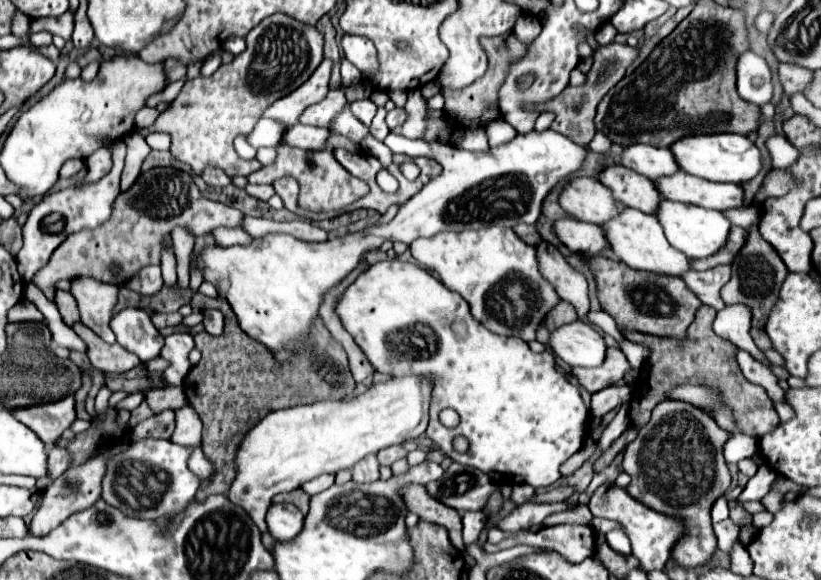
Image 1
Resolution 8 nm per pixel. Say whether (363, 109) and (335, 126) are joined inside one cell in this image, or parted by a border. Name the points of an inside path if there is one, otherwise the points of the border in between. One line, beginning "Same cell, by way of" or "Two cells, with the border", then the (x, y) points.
Two cells, with the border (351, 103), (350, 110), (352, 110), (352, 114), (354, 114), (354, 116), (358, 120), (360, 120), (360, 122), (363, 122), (367, 127), (369, 127)

